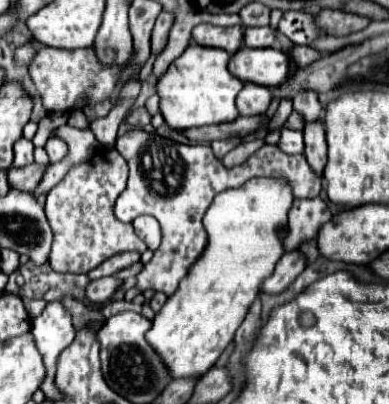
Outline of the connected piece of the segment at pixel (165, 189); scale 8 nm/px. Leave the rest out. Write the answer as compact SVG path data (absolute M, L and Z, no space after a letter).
M130 129L118 137L116 149L130 167L128 187L120 193L114 205L116 219L130 223L138 217L138 213L148 213L158 219L162 229L160 247L146 263L146 269L138 275L138 287L142 291L156 289L172 295L178 289L180 279L206 247L208 235L202 225L202 217L220 191L240 187L254 177L284 177L290 181L294 197L298 199L314 199L322 189L322 179L310 169L304 155L286 155L276 145L260 147L248 161L232 169L226 169L208 145L180 145L142 129Z

